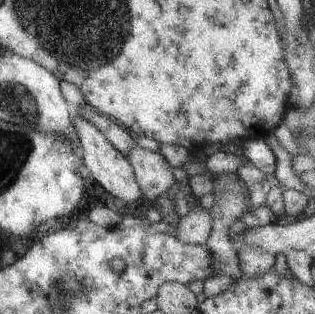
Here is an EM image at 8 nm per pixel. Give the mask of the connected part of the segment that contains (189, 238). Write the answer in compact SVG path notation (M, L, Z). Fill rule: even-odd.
M197 201L190 214L183 216L177 222L175 237L184 244L202 245L208 240L212 230L212 216L209 210L201 208Z

